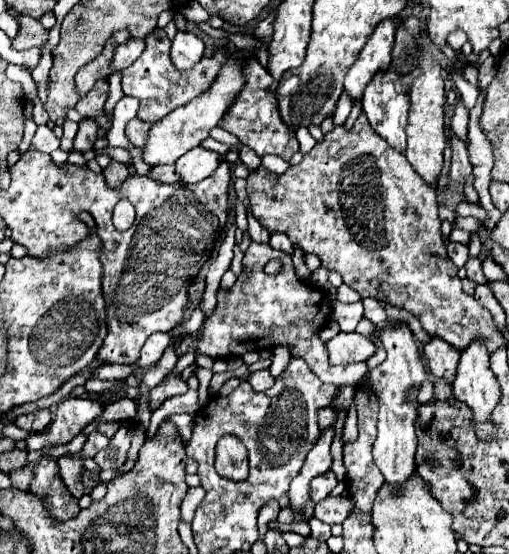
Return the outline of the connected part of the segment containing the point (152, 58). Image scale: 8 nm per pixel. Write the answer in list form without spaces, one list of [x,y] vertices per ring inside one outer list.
[[[155,29],[149,37],[145,37],[145,41],[147,47],[141,53],[141,57],[135,63],[131,63],[127,69],[123,69],[123,93],[139,99],[137,117],[149,125],[157,123],[176,107],[189,103],[195,95],[201,95],[207,83],[215,79],[215,71],[219,71],[219,63],[223,63],[223,59],[229,53],[227,49],[217,49],[213,57],[199,61],[193,69],[179,71],[171,63],[169,49],[167,49],[167,35],[163,29]]]

